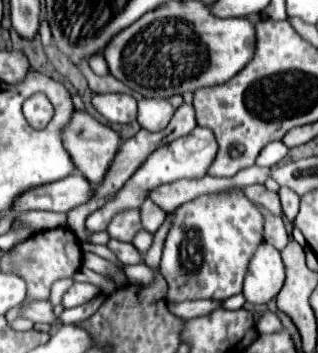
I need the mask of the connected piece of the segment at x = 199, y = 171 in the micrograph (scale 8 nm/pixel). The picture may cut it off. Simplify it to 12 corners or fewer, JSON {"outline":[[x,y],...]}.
{"outline":[[198,126],[154,150],[104,208],[86,218],[106,230],[114,214],[138,208],[146,192],[202,178],[216,156],[214,132]]}

